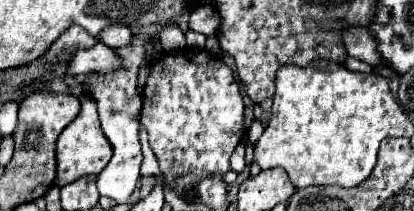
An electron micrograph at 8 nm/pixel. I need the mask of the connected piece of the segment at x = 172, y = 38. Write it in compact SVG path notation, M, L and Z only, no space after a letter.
M171 24L171 26L165 26L161 36L159 36L161 44L163 44L163 50L165 52L181 52L187 44L185 44L185 34L179 30L177 24Z

